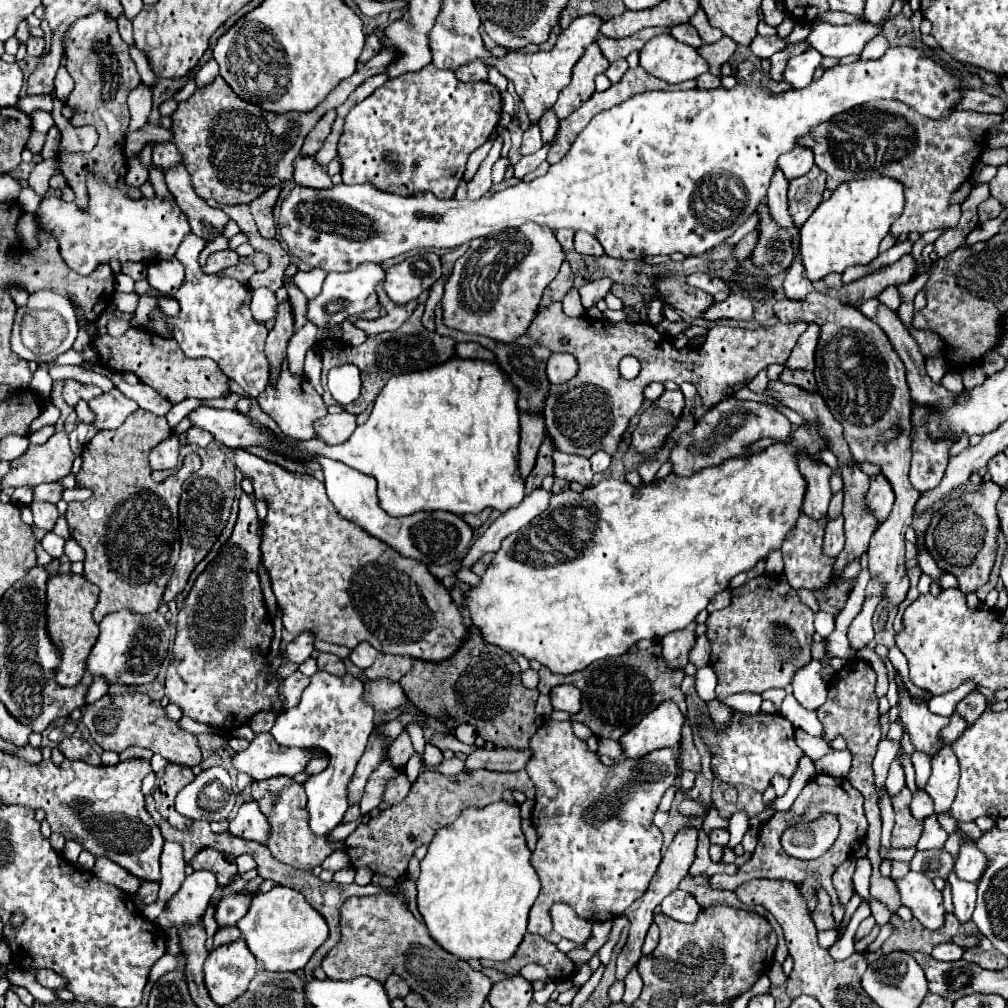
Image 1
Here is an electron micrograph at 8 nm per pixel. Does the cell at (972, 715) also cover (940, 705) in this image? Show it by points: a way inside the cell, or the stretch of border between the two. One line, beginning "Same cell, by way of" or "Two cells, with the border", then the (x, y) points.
Two cells, with the border (956, 711), (957, 704), (969, 692), (973, 692), (977, 688)

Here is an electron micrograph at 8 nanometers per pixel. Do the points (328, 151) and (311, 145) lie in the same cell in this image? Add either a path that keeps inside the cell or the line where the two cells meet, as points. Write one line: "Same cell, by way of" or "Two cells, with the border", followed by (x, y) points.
Two cells, with the border (313, 157), (331, 133), (333, 122), (338, 115)

